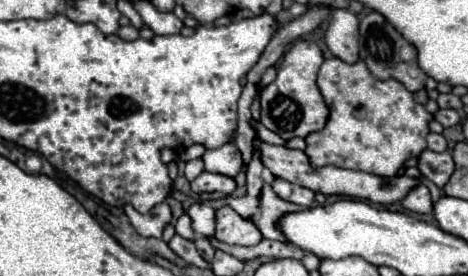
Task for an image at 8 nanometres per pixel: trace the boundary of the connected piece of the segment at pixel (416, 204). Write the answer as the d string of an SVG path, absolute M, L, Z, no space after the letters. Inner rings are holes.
M425 185L413 187L413 189L401 199L401 205L403 205L407 211L413 211L413 213L431 213L431 211L433 211L433 201L431 201L429 189L427 189Z

